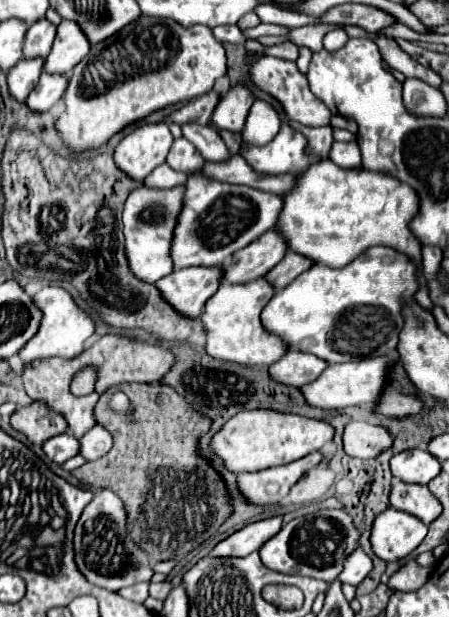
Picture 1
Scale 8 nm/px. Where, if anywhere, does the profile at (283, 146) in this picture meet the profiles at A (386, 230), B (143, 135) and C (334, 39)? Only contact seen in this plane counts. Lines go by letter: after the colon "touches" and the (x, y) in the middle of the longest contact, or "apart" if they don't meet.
A: touches (308, 167)
B: apart
C: apart

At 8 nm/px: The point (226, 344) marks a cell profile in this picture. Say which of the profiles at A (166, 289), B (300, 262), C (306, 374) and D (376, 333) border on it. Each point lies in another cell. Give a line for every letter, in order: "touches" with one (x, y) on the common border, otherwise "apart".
A: touches (208, 299)
B: touches (268, 283)
C: touches (278, 359)
D: touches (268, 330)

